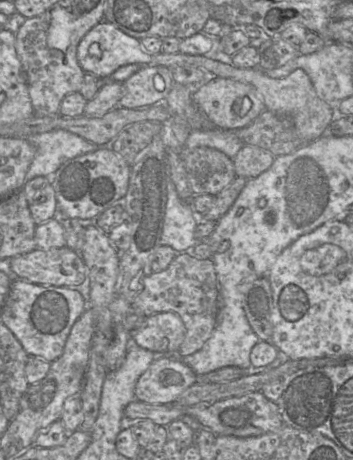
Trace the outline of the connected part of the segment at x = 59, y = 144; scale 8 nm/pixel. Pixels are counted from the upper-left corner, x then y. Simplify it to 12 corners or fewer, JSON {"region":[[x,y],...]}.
{"region":[[63,129],[25,138],[36,150],[25,175],[51,177],[99,148]]}

